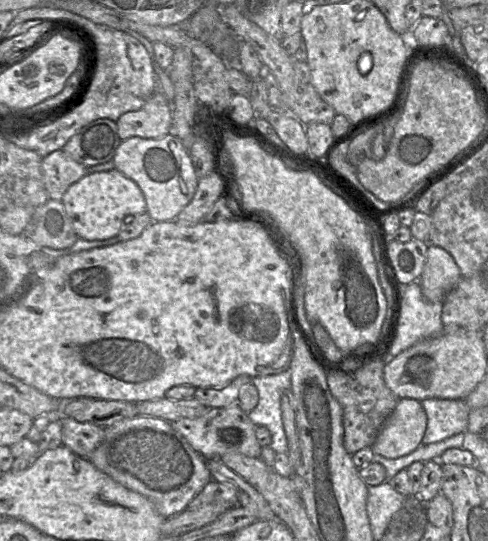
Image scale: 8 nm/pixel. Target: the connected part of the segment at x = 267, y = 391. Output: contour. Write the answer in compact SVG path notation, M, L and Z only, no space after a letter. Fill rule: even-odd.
M291 371L257 376L251 382L258 390L259 400L248 417L256 426L265 426L271 434L269 446L262 447L260 459L268 466L273 466L276 453L286 453L287 437L281 416L281 395L285 389L291 389Z

